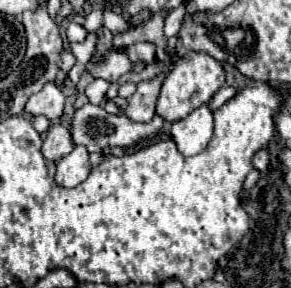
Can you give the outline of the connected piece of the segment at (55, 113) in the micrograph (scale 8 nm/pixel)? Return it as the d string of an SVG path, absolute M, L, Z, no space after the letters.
M45 84L41 92L33 94L25 106L25 114L29 116L45 116L51 122L57 122L63 114L65 96L55 84Z

